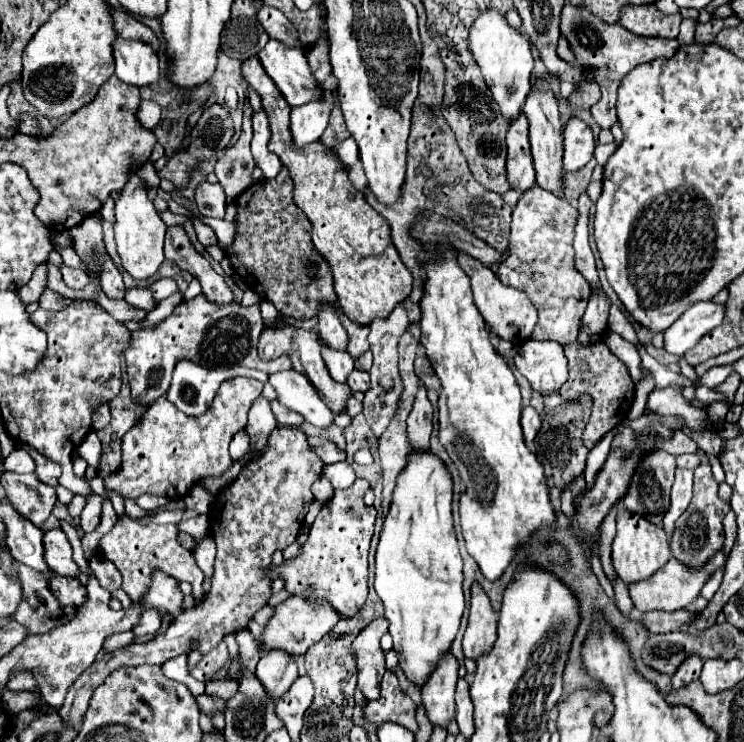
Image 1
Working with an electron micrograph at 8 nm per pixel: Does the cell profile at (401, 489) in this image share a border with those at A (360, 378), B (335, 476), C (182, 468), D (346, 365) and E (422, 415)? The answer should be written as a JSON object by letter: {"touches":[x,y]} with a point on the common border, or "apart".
{"A":"apart","B":"apart","C":"apart","D":"apart","E":{"touches":[419,448]}}

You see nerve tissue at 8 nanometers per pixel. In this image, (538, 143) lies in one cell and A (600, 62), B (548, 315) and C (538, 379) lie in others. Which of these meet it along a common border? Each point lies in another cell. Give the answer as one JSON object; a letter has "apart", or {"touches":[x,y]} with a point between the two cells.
{"A":"apart","B":{"touches":[548,190]},"C":"apart"}

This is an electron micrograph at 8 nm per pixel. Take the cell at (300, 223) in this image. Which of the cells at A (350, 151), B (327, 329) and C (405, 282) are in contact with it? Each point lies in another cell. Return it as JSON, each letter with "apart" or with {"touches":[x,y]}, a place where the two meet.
{"A":"apart","B":{"touches":[322,306]},"C":{"touches":[310,232]}}

